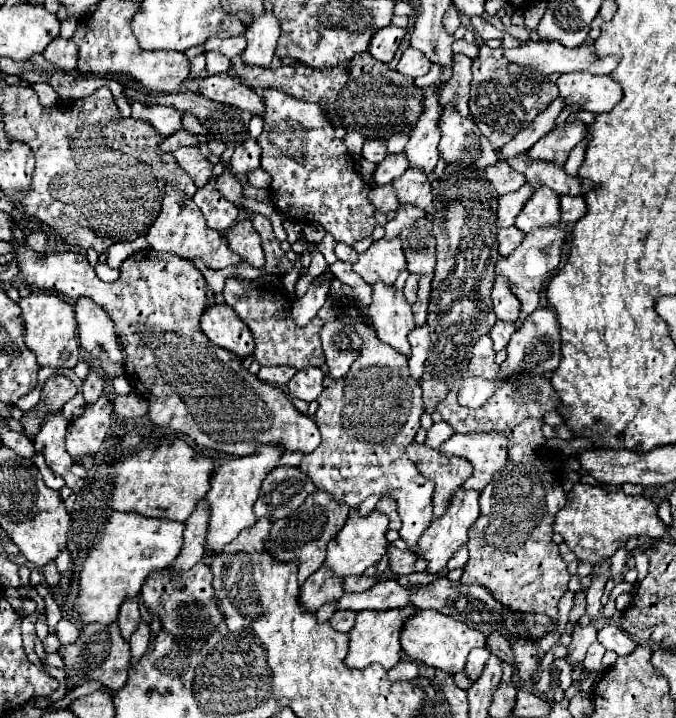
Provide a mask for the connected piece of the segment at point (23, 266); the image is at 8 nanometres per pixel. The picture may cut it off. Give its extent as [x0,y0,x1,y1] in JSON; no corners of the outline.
[11,223,321,455]

